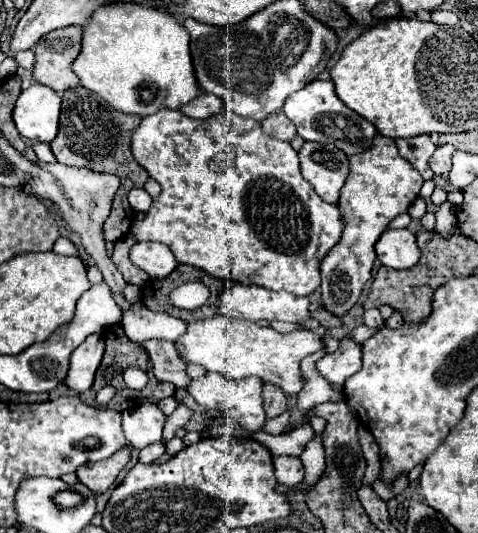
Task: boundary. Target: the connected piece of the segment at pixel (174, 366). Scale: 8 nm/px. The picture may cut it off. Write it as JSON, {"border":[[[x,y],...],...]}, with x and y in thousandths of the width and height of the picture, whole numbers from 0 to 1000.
{"border":[[[316,636],[297,642],[297,653],[310,660],[318,683],[322,683],[322,705],[339,717],[360,717],[372,728],[389,728],[397,720],[397,709],[389,705],[389,683],[372,675],[372,664],[364,660],[364,645],[351,638]]]}

